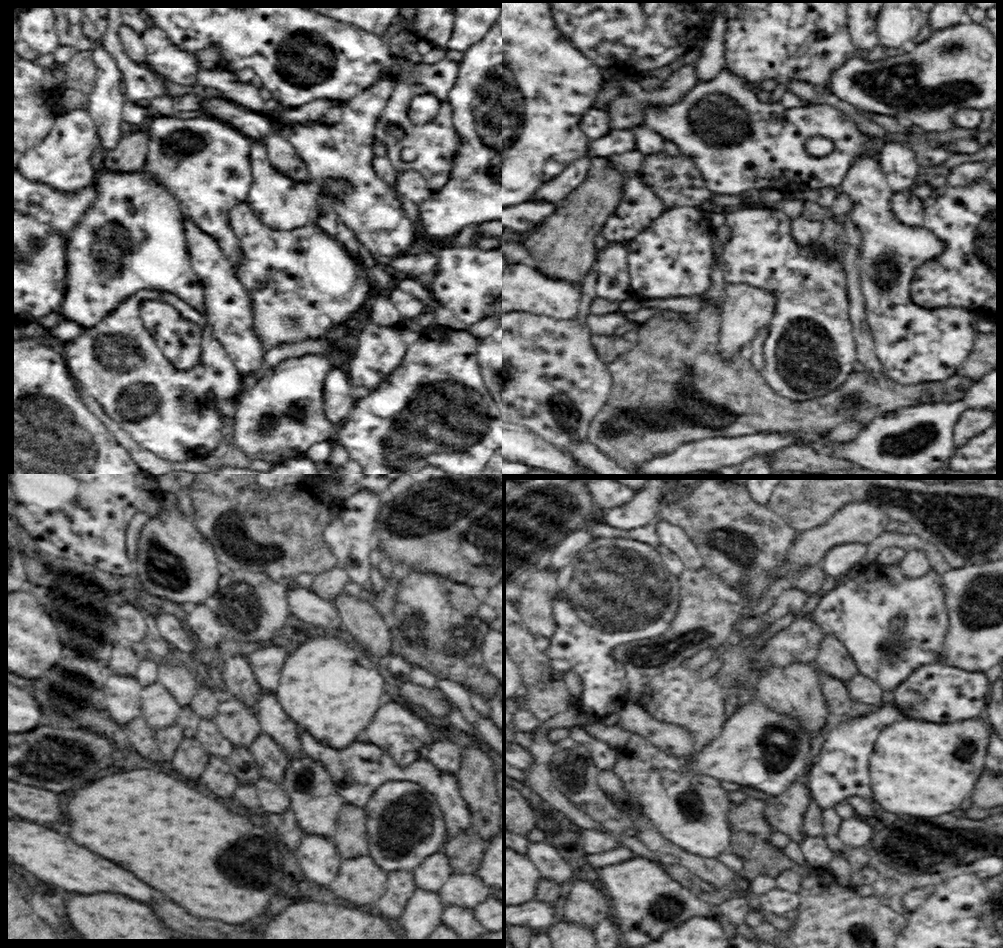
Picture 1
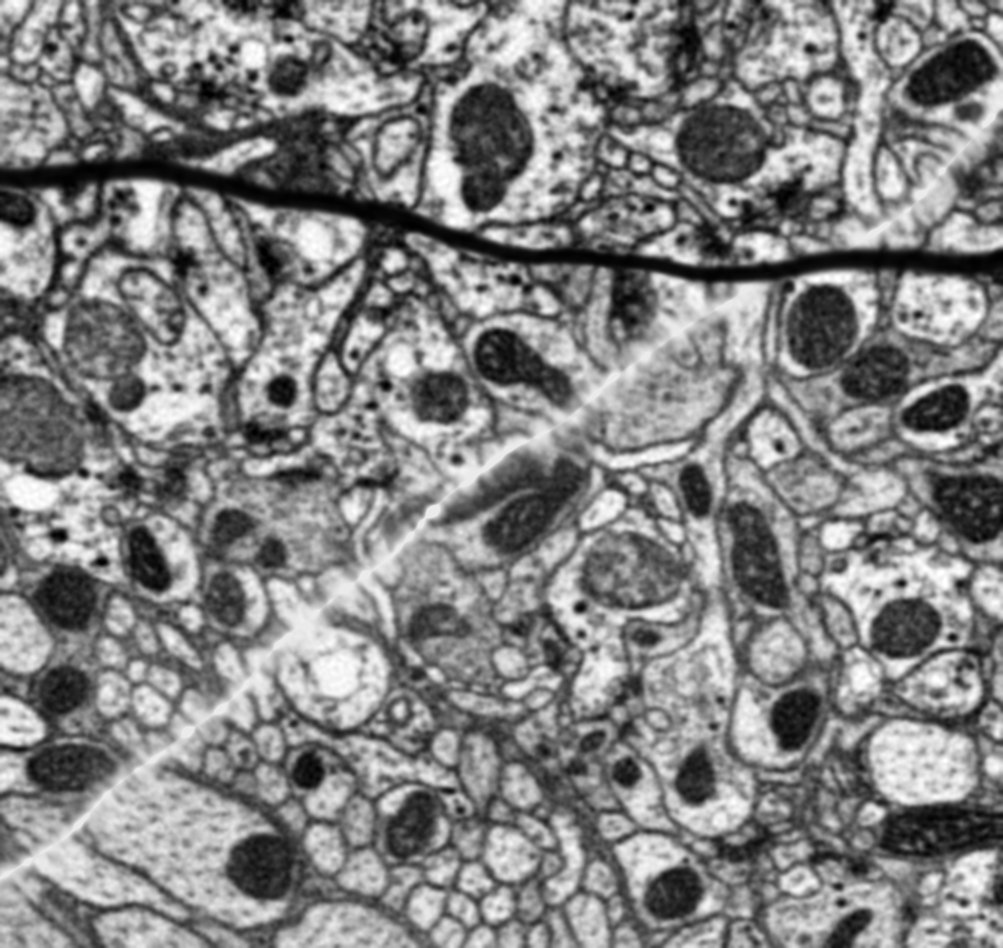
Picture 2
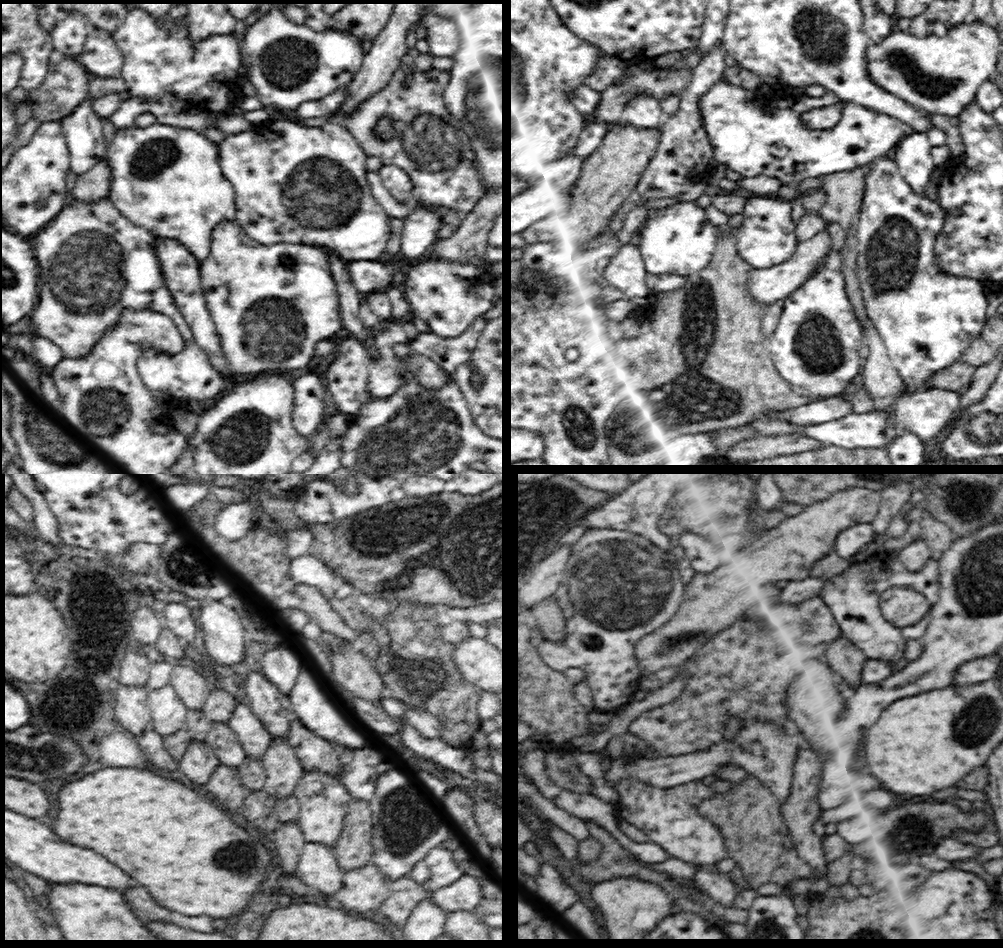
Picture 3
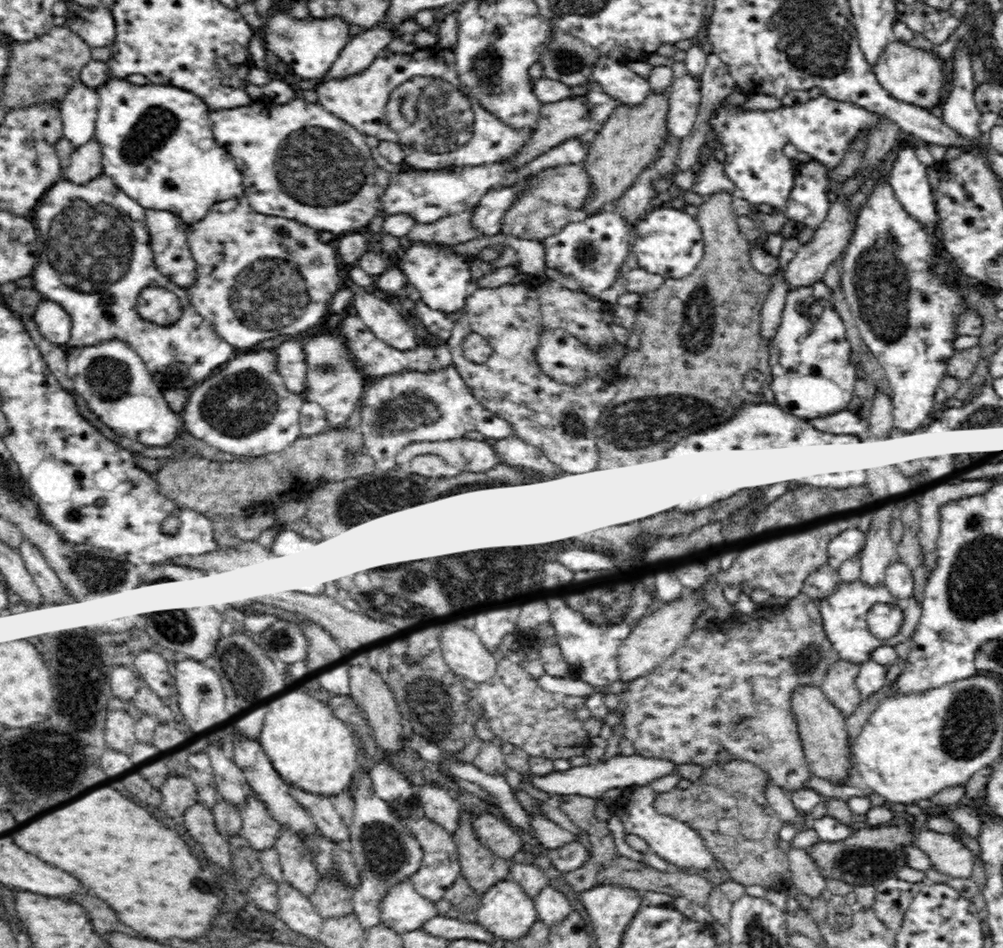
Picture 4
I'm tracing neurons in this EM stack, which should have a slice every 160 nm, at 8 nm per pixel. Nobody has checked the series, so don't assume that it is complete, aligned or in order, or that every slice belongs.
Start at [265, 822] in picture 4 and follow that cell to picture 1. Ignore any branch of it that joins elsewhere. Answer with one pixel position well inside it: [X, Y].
[272, 762]

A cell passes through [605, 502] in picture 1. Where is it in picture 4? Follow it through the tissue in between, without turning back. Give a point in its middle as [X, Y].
[559, 419]

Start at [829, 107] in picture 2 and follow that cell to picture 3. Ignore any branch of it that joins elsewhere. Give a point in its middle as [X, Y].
[942, 75]

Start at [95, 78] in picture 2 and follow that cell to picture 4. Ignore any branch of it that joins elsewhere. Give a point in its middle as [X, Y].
[79, 110]

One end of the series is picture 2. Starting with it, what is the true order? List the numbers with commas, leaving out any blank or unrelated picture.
2, 1, 3, 4

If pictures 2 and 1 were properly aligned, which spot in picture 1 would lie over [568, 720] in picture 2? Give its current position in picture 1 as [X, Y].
[566, 735]

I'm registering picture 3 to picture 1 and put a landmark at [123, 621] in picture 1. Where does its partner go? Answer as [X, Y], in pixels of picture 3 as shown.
[140, 611]

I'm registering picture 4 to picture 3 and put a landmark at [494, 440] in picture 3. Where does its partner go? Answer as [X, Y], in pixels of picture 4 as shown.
[497, 407]

